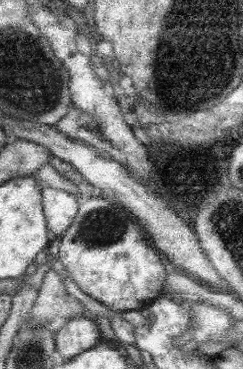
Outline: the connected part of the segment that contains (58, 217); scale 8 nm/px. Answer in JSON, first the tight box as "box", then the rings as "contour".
{"box":[40,185,80,236],"contour":[[[46,185],[40,188],[40,200],[46,230],[56,236],[61,235],[75,217],[80,200],[65,190],[56,190]]]}

